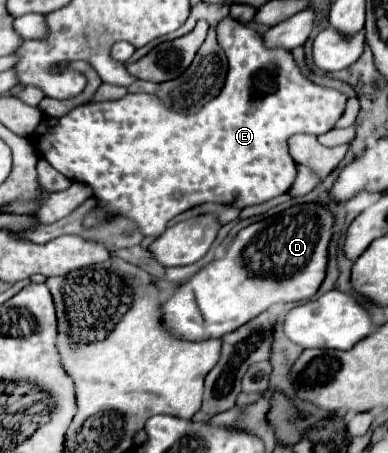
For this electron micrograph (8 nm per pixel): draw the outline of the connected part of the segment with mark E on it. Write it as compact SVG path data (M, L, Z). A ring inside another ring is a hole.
M225 17L217 27L217 41L227 53L229 73L221 93L199 113L179 115L169 111L157 95L133 93L117 101L75 107L61 119L43 119L31 135L31 143L39 155L59 173L71 181L83 181L93 189L97 207L83 217L85 229L113 217L127 217L139 227L143 237L159 237L175 215L197 205L223 203L245 209L279 197L291 189L297 177L297 165L289 155L289 137L297 133L327 133L345 111L347 97L343 93L309 83L297 69L291 51L267 51L261 35L239 21Z

